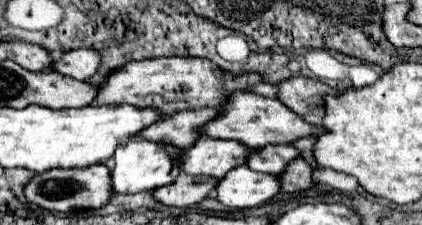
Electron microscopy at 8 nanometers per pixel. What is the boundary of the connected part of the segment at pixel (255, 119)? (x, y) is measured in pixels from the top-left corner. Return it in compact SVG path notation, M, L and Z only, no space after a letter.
M234 92L228 98L228 102L220 108L220 114L212 122L202 126L204 136L236 140L250 148L262 148L268 144L292 144L300 138L320 136L324 132L326 132L326 128L314 126L314 124L306 122L304 118L298 118L298 114L294 114L290 108L286 108L278 98L264 98L264 96L258 96L252 92Z

